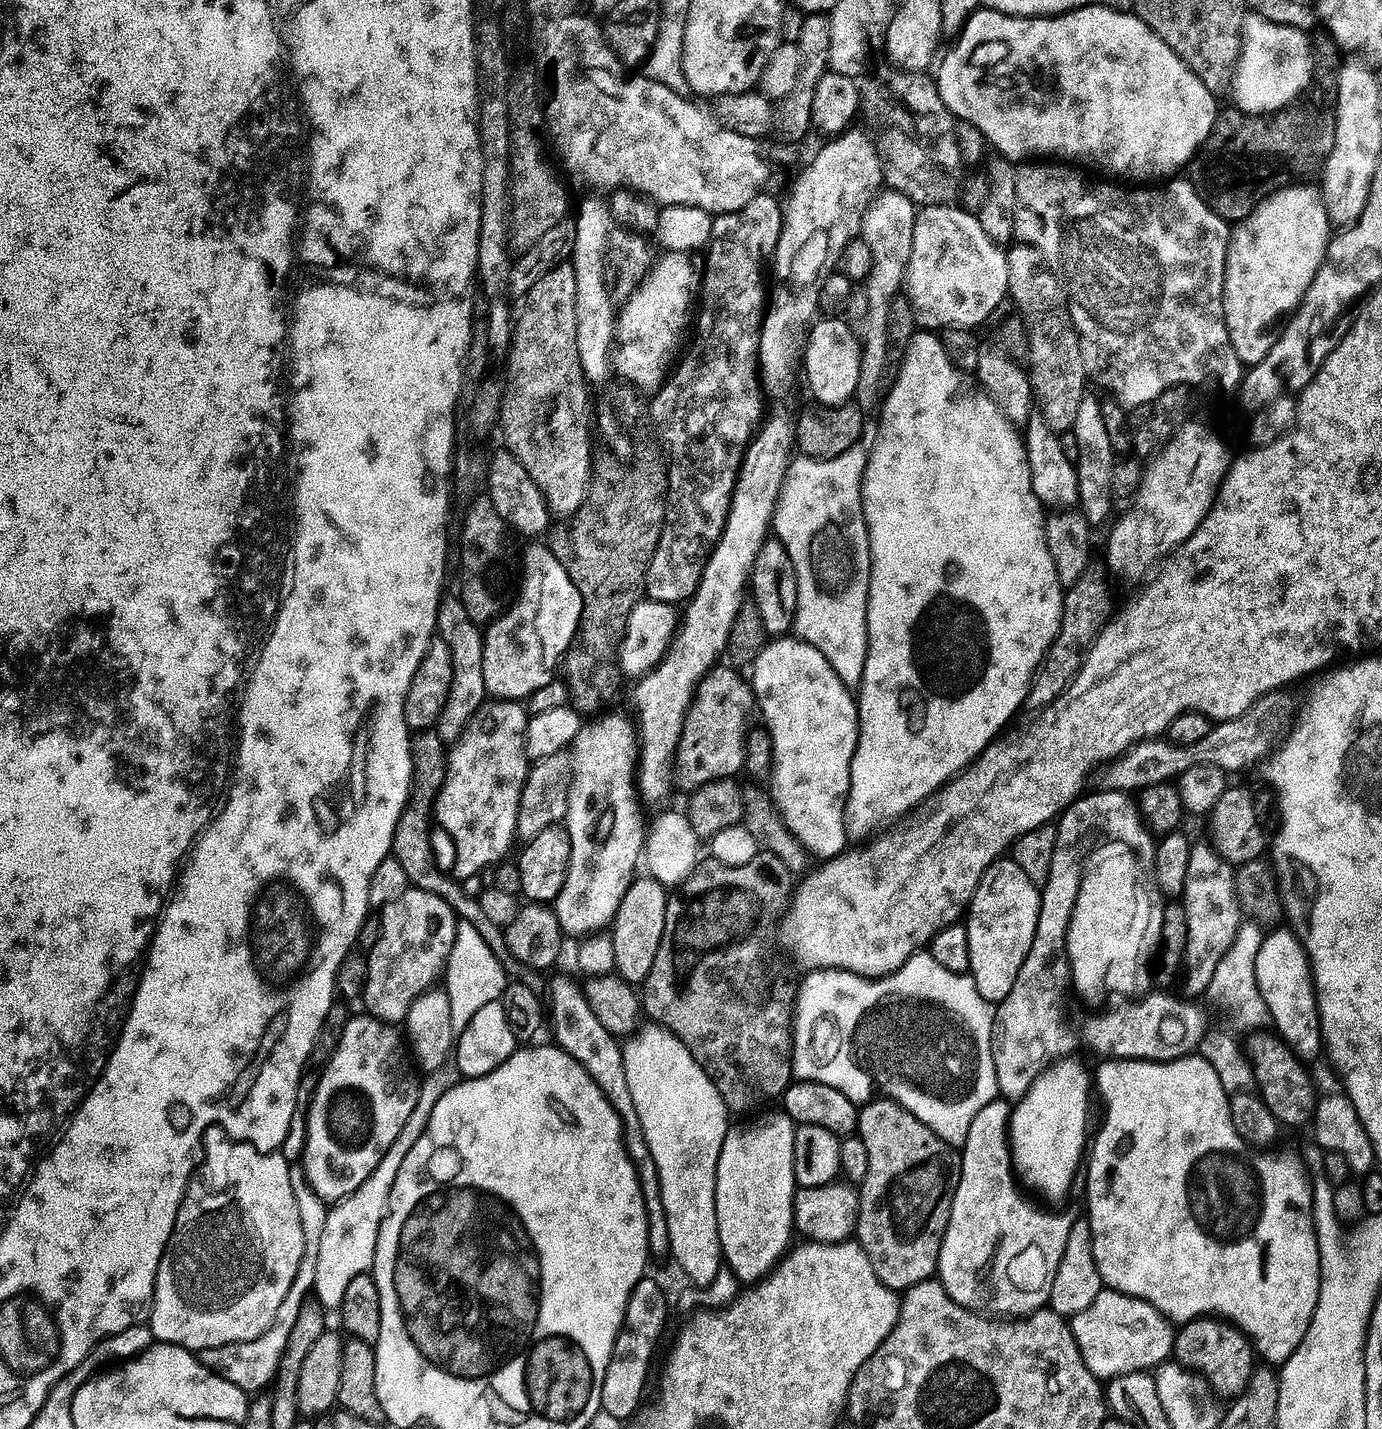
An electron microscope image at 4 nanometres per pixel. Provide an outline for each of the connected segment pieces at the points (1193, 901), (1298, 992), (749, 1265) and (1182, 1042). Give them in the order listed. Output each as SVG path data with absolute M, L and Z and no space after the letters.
M1197 843L1192 850L1190 858L1190 874L1186 874L1186 890L1182 897L1182 903L1186 910L1186 926L1189 927L1188 945L1186 946L1186 954L1184 960L1183 971L1188 974L1188 981L1184 984L1183 995L1188 998L1200 998L1200 996L1209 991L1214 982L1214 974L1218 974L1218 966L1222 962L1222 958L1226 958L1226 954L1230 950L1230 946L1234 946L1234 942L1238 938L1238 930L1240 925L1245 923L1246 917L1244 911L1240 909L1240 894L1236 887L1236 872L1233 865L1226 863L1215 848L1207 843Z
M1275 929L1265 937L1255 966L1255 978L1258 980L1259 993L1268 1006L1275 1033L1300 1060L1311 1064L1324 1050L1319 999L1312 977L1311 960L1303 941L1298 934L1296 936L1286 929Z
M778 1110L773 1116L764 1116L757 1124L746 1128L733 1127L722 1146L717 1168L717 1216L721 1250L727 1267L744 1283L755 1286L770 1276L776 1265L784 1259L793 1243L796 1222L795 1134L798 1125Z
M1148 996L1113 1012L1089 1015L1092 1017L1084 1024L1084 1040L1094 1051L1101 1052L1101 1057L1114 1060L1167 1062L1191 1056L1209 1035L1208 1016L1196 1005L1199 1003L1177 996Z

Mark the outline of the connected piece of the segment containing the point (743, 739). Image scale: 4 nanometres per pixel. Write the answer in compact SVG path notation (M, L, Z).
M717 666L705 674L684 720L674 761L674 780L688 794L695 794L700 788L719 780L739 777L744 772L744 751L750 731L748 719L752 712L754 716L757 703L751 683L745 677L743 680L735 667L724 667Z

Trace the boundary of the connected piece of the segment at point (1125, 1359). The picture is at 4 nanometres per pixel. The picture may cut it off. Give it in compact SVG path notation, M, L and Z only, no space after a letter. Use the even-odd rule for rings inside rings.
M1105 1290L1082 1314L1071 1317L1072 1333L1097 1381L1111 1382L1131 1372L1159 1369L1173 1359L1177 1333L1167 1316L1145 1300Z

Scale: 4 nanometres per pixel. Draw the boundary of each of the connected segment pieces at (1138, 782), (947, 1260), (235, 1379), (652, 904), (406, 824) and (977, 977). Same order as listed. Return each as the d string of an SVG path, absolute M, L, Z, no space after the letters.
M1279 692L1263 696L1246 714L1217 723L1206 738L1190 747L1182 747L1162 738L1136 744L1101 773L1102 784L1108 789L1105 791L1124 794L1141 792L1150 786L1177 781L1190 770L1200 767L1218 767L1225 773L1233 774L1256 763L1259 765L1269 755L1271 744L1285 733L1286 724L1291 723L1292 704L1284 695Z
M998 1098L990 1102L982 1110L978 1110L978 1118L974 1118L971 1123L970 1134L966 1138L962 1149L962 1162L960 1181L958 1190L954 1194L954 1206L950 1214L949 1228L944 1235L944 1241L940 1244L940 1267L938 1269L939 1283L944 1285L948 1291L948 1296L958 1306L969 1308L972 1312L981 1314L995 1314L1004 1318L1009 1315L1008 1304L1004 1300L996 1300L996 1288L988 1281L988 1267L992 1264L992 1259L996 1256L996 1251L1000 1248L1000 1243L1004 1240L1004 1264L1012 1268L1019 1258L1020 1252L1016 1249L1016 1243L1020 1240L1020 1220L1012 1212L1024 1212L1024 1244L1028 1248L1036 1248L1040 1255L1040 1268L1036 1268L1028 1277L1024 1284L1028 1289L1024 1292L1024 1312L1025 1317L1033 1316L1036 1312L1047 1309L1052 1298L1052 1287L1056 1281L1056 1272L1060 1269L1060 1263L1066 1250L1066 1242L1070 1238L1073 1217L1055 1216L1052 1212L1047 1212L1044 1208L1039 1208L1036 1204L1031 1204L1022 1191L1018 1183L1018 1173L1012 1162L1012 1145L1008 1138L1008 1126L1012 1122L1013 1105L1009 1101Z
M293 1167L290 1182L294 1186L298 1212L302 1218L306 1250L302 1254L302 1266L298 1266L298 1278L294 1278L294 1286L290 1286L290 1294L286 1294L286 1302L282 1302L281 1308L278 1309L278 1318L274 1318L270 1330L266 1330L266 1334L262 1334L262 1338L258 1338L254 1342L231 1344L214 1350L206 1350L202 1353L202 1363L207 1368L211 1368L223 1380L238 1386L242 1391L249 1394L263 1393L275 1381L276 1376L280 1373L282 1358L286 1354L286 1342L290 1342L290 1334L298 1323L298 1314L302 1314L302 1310L309 1303L308 1295L310 1298L316 1287L319 1243L322 1241L322 1230L326 1224L330 1208L325 1200L318 1198L318 1194L314 1194L314 1190L308 1184L303 1167Z
M636 880L626 894L625 900L621 902L616 919L610 928L616 955L615 971L621 979L633 986L643 986L646 983L652 968L656 965L663 932L670 924L668 923L669 897L660 900L660 892L663 889L665 889L663 884L659 888L652 888L652 884L641 884Z
M413 791L412 796L408 799L407 809L402 814L402 818L398 822L398 830L394 834L394 842L392 843L392 856L402 864L406 872L411 887L434 894L438 898L442 898L442 902L446 902L456 911L457 917L461 921L472 924L476 927L482 938L489 944L490 950L499 958L508 956L508 942L505 933L498 925L490 922L483 913L479 899L475 895L464 892L465 885L461 881L448 876L442 869L436 865L436 852L432 849L432 828L434 829L434 813L436 810L437 793Z
M1005 858L986 870L966 913L970 974L982 998L994 1006L1014 990L1014 982L1018 982L1018 974L1034 945L1038 930L1036 896L1040 892L1015 859Z

